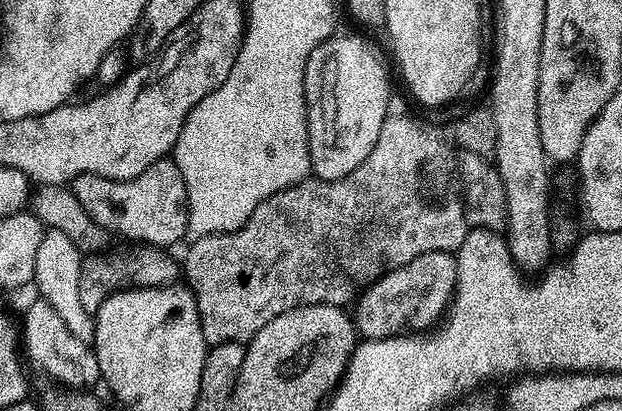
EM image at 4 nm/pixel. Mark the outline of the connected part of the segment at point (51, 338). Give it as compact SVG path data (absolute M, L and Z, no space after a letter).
M41 297L35 298L35 303L26 307L26 316L20 319L20 343L24 348L25 358L38 371L47 375L47 380L61 385L66 389L82 389L85 383L98 383L100 379L100 365L96 361L96 353L91 344L80 341L76 333L64 325L64 320L56 314L56 309L48 305Z

